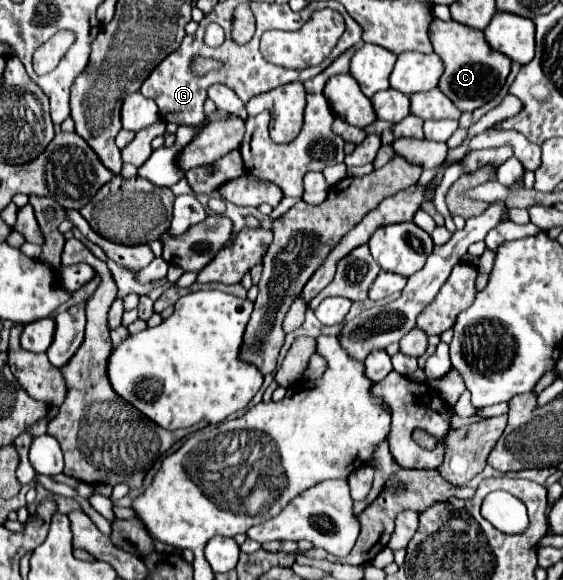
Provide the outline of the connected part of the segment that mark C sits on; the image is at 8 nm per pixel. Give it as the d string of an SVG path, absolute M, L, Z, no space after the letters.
M433 19L429 27L429 37L431 37L435 53L445 63L445 73L441 75L439 89L461 111L475 111L477 107L483 107L485 103L489 103L501 91L511 71L511 59L487 47L487 39L483 37L483 31L465 27L463 23L457 23L457 21Z

